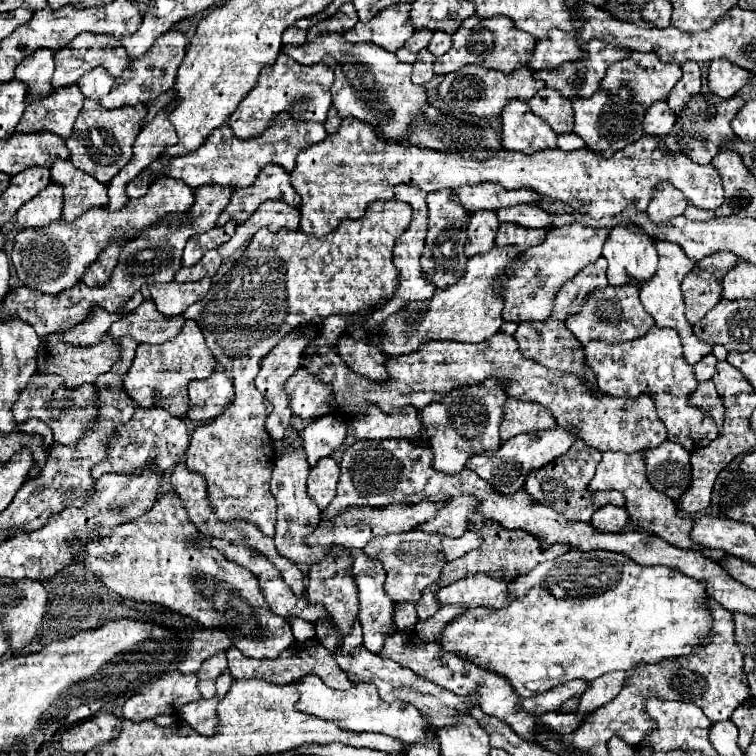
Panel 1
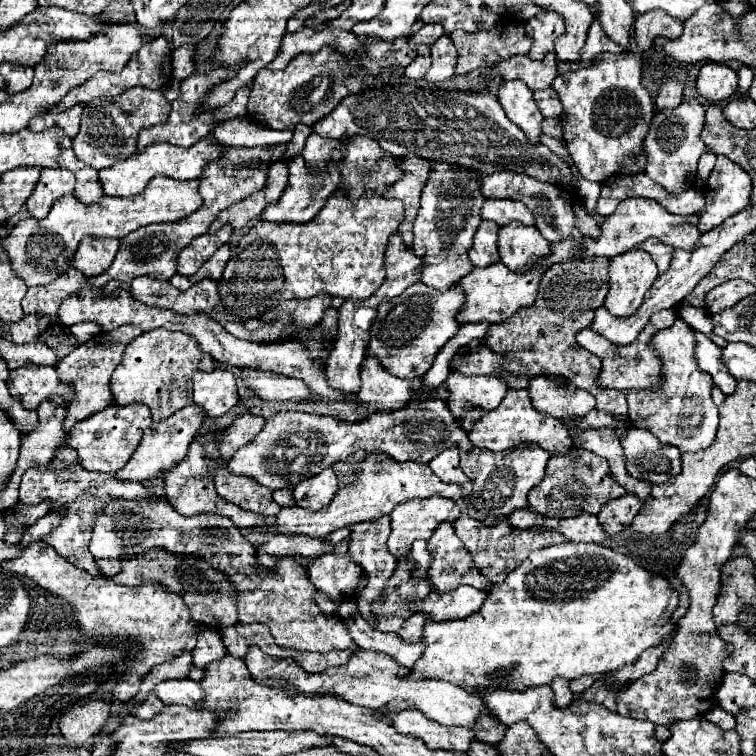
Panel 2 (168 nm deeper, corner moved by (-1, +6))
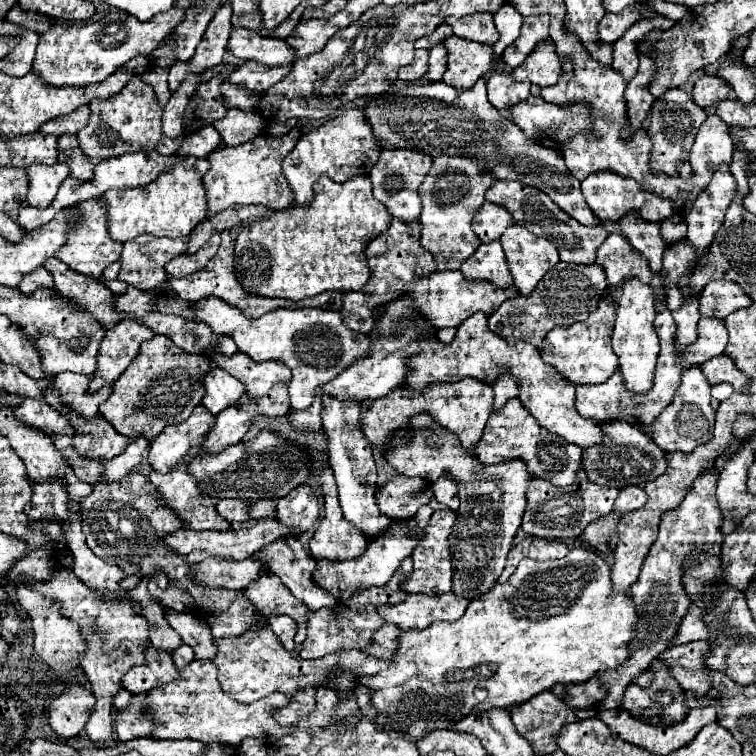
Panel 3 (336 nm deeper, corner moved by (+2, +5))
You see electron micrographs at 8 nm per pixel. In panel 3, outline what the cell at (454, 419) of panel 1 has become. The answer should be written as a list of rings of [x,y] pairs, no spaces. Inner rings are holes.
[[[439,477],[435,483],[433,483],[433,493],[435,493],[435,499],[443,505],[447,505],[451,511],[457,513],[459,509],[459,495],[457,495],[457,481],[453,477]]]

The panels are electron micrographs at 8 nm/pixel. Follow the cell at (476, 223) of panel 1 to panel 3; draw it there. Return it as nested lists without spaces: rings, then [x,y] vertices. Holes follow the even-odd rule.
[[[499,241],[481,243],[473,253],[473,257],[469,257],[465,265],[461,265],[461,273],[467,279],[489,279],[497,287],[505,287],[513,283]]]

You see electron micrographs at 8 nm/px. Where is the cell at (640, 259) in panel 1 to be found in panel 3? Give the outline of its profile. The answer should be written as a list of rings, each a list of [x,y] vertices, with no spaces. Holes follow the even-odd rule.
[[[627,277],[619,285],[611,285],[607,289],[609,301],[617,307],[617,319],[613,329],[613,351],[619,355],[619,371],[623,373],[625,385],[635,393],[647,393],[653,385],[653,369],[659,355],[659,339],[653,331],[655,311],[655,295],[649,285],[645,285],[637,277]]]

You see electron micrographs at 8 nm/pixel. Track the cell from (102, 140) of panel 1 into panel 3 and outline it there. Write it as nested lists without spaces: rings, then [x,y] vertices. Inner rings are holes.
[[[129,79],[129,85],[121,89],[121,93],[113,95],[111,99],[97,99],[89,103],[91,117],[85,129],[77,133],[77,141],[81,151],[91,159],[93,165],[99,165],[105,159],[119,157],[125,153],[141,151],[141,149],[155,149],[157,141],[161,139],[161,117],[163,107],[159,105],[153,89],[141,79]]]

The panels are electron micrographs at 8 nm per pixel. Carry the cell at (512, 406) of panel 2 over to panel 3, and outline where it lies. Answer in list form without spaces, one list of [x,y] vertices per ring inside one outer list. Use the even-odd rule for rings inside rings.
[[[517,397],[509,399],[499,411],[491,413],[481,439],[473,447],[473,453],[477,455],[481,463],[487,463],[487,465],[521,457],[523,461],[527,461],[533,477],[541,477],[563,487],[573,483],[575,471],[581,465],[581,449],[577,449],[577,445],[573,443],[567,443],[565,439],[559,439],[547,429],[541,429],[541,425],[533,421],[533,415],[521,405]]]

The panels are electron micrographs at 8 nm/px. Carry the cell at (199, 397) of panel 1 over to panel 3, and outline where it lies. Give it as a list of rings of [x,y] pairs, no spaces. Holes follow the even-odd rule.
[[[211,369],[205,375],[205,397],[203,397],[203,405],[217,415],[219,411],[223,411],[229,405],[235,405],[235,401],[245,393],[245,385],[239,379],[233,379],[229,373],[225,373],[223,369]]]

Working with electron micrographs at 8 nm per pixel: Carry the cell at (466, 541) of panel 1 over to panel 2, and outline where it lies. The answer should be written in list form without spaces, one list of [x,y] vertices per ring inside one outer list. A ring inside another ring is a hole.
[[[440,524],[426,544],[432,552],[428,580],[434,590],[450,592],[462,584],[470,584],[480,590],[488,590],[492,586],[474,566],[472,554],[454,532],[454,524]]]

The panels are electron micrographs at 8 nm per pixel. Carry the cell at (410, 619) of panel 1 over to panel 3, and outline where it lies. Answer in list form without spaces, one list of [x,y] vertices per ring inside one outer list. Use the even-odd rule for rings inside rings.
[[[399,569],[391,581],[387,581],[383,587],[375,587],[375,589],[363,589],[361,593],[357,593],[357,597],[351,597],[349,601],[345,601],[341,605],[341,617],[331,617],[333,613],[329,613],[329,609],[319,609],[317,613],[311,613],[309,621],[307,621],[307,639],[301,645],[299,657],[301,659],[319,659],[337,651],[351,651],[351,649],[365,649],[371,643],[373,633],[385,625],[385,619],[379,615],[377,607],[385,605],[395,605],[399,603],[399,599],[405,599],[409,593],[403,591],[399,585],[409,577],[409,571]]]

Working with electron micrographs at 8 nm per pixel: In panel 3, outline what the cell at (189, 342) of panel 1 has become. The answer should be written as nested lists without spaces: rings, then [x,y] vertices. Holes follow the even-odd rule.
[[[155,335],[153,339],[141,343],[139,355],[113,383],[111,395],[105,403],[101,403],[101,415],[117,429],[117,433],[127,437],[133,437],[133,433],[141,433],[151,441],[167,425],[185,421],[201,403],[201,397],[205,395],[205,389],[201,389],[201,377],[207,371],[207,355],[185,353],[169,337]]]

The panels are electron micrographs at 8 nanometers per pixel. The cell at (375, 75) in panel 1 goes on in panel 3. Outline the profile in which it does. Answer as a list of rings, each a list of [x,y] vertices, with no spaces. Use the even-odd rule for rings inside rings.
[[[233,29],[227,49],[239,59],[253,59],[265,67],[291,65],[295,59],[295,49],[285,39],[263,37],[249,29]]]

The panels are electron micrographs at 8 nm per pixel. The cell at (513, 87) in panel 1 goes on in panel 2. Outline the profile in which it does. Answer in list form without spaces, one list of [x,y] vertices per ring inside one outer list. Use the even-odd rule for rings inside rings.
[[[548,52],[548,56],[544,56],[544,60],[530,60],[528,56],[514,56],[510,60],[504,60],[500,64],[494,66],[492,70],[492,78],[502,78],[502,80],[522,80],[528,84],[530,90],[542,90],[542,88],[548,88],[554,78],[556,78],[556,54],[554,52]]]

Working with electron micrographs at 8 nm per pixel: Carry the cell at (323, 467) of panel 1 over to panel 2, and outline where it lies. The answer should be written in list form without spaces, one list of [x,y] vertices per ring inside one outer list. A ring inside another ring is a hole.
[[[328,468],[328,470],[320,472],[318,476],[312,476],[304,482],[300,482],[294,488],[292,496],[296,500],[296,506],[310,510],[310,512],[318,512],[330,504],[336,490],[338,490],[338,478],[332,472],[332,468]]]

